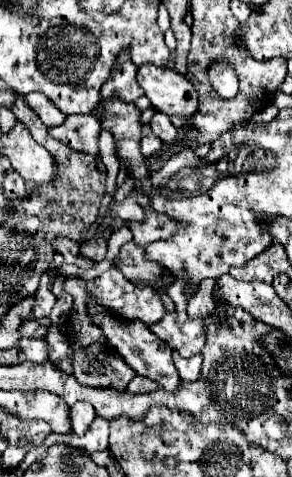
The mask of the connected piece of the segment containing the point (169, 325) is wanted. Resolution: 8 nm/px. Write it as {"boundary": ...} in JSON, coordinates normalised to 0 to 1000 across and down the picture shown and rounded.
{"boundary":[[[565,658],[531,683],[510,683],[524,700],[565,713],[627,751],[654,751],[702,725],[702,696],[688,671],[640,671],[627,683],[599,679],[599,658]]]}

